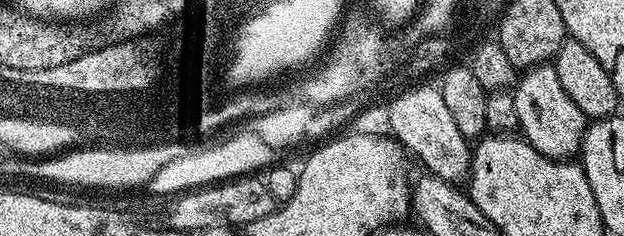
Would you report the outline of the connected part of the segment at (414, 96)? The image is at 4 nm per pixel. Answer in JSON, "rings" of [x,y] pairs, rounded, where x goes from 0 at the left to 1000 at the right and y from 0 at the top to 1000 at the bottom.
{"rings":[[[673,356],[646,377],[638,398],[639,415],[623,419],[623,564],[643,610],[646,636],[662,665],[665,653],[696,750],[729,780],[745,775],[753,750],[755,606],[740,572],[737,542],[731,542],[731,508],[724,508],[724,475],[718,475],[718,441],[712,441],[707,377],[700,360],[667,360]]]}

